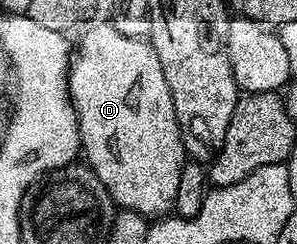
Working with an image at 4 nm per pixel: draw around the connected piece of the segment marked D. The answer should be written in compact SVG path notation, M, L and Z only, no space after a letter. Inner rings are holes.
M93 21L80 32L81 44L76 44L75 54L72 56L69 67L69 95L73 98L73 108L77 110L77 120L81 130L81 150L84 162L103 181L107 193L113 198L118 208L126 211L134 211L146 217L165 217L173 211L175 201L175 189L179 189L179 173L187 162L185 146L181 140L179 121L175 117L175 105L171 101L171 89L167 89L167 77L163 77L163 65L159 65L159 57L155 53L153 44L145 39L135 37L123 37L119 29L115 29L112 22L97 23Z

